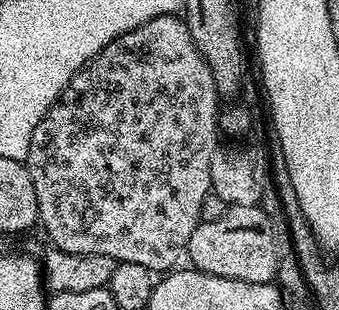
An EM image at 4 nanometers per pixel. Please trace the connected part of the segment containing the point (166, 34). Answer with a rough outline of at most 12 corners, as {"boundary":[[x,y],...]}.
{"boundary":[[183,16],[114,39],[34,127],[38,221],[168,271],[222,98]]}

